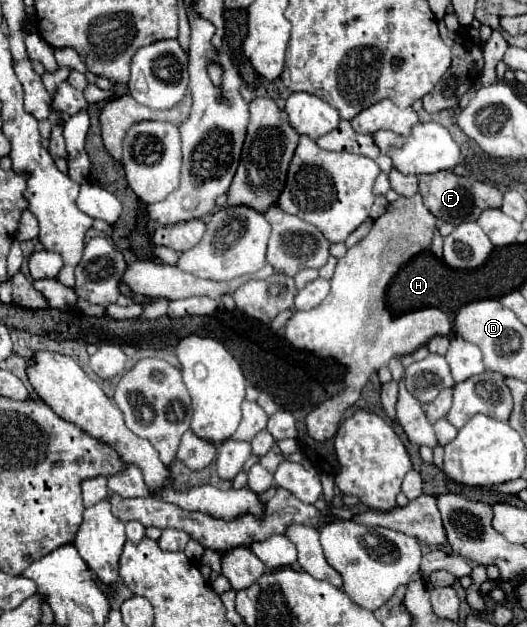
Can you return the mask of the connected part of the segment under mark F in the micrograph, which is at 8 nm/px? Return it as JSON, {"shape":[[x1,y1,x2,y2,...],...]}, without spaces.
{"shape":[[450,170,418,176,418,182,420,182,420,194,424,198,424,206,436,218,440,218,452,226,458,226,458,224,468,222,468,220,476,220,480,216,480,212,484,212,488,208,500,208,500,204,502,204,502,192,496,186,458,176]]}

